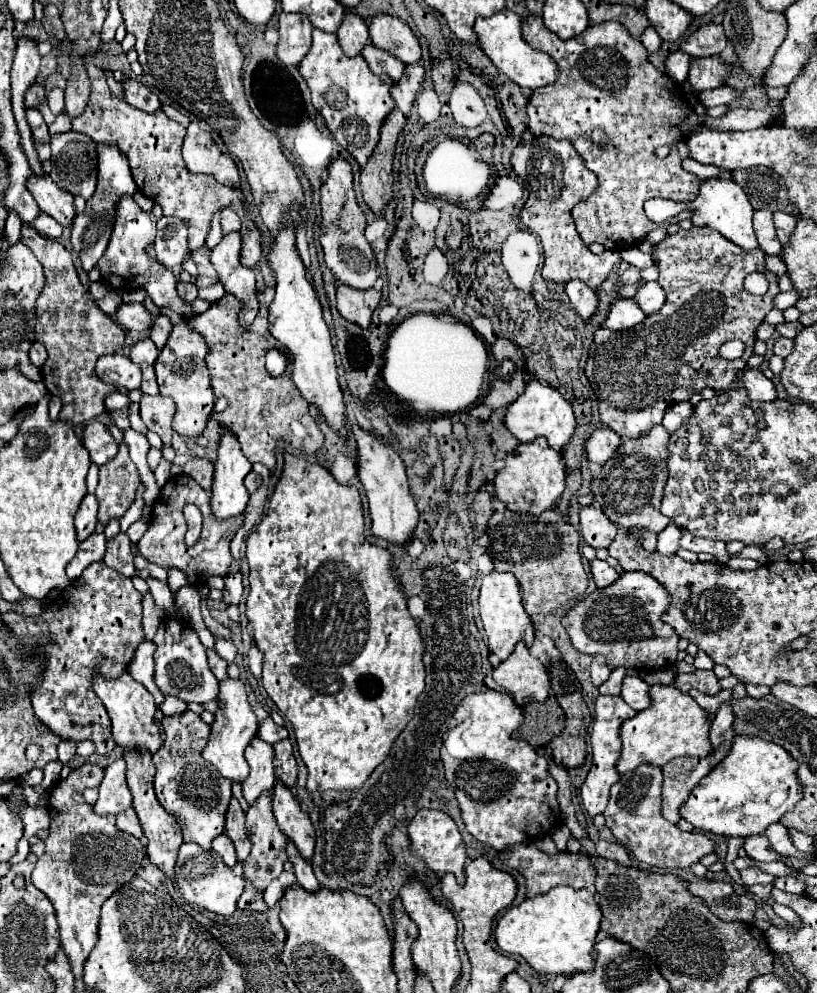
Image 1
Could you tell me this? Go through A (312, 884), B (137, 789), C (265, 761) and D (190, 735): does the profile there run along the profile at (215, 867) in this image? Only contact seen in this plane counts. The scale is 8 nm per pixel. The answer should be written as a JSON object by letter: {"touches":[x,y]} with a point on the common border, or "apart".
{"A":"apart","B":{"touches":[176,859]},"C":"apart","D":{"touches":[198,844]}}

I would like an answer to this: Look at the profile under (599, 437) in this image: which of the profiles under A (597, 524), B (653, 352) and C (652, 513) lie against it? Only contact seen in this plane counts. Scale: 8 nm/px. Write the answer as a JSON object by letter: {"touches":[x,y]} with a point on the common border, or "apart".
{"A":"apart","B":{"touches":[613,431]},"C":{"touches":[614,453]}}

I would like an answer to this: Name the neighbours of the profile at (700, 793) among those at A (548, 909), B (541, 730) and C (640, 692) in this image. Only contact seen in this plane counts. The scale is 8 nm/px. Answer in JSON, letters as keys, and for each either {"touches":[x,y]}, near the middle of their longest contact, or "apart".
{"A":"apart","B":"apart","C":"apart"}

